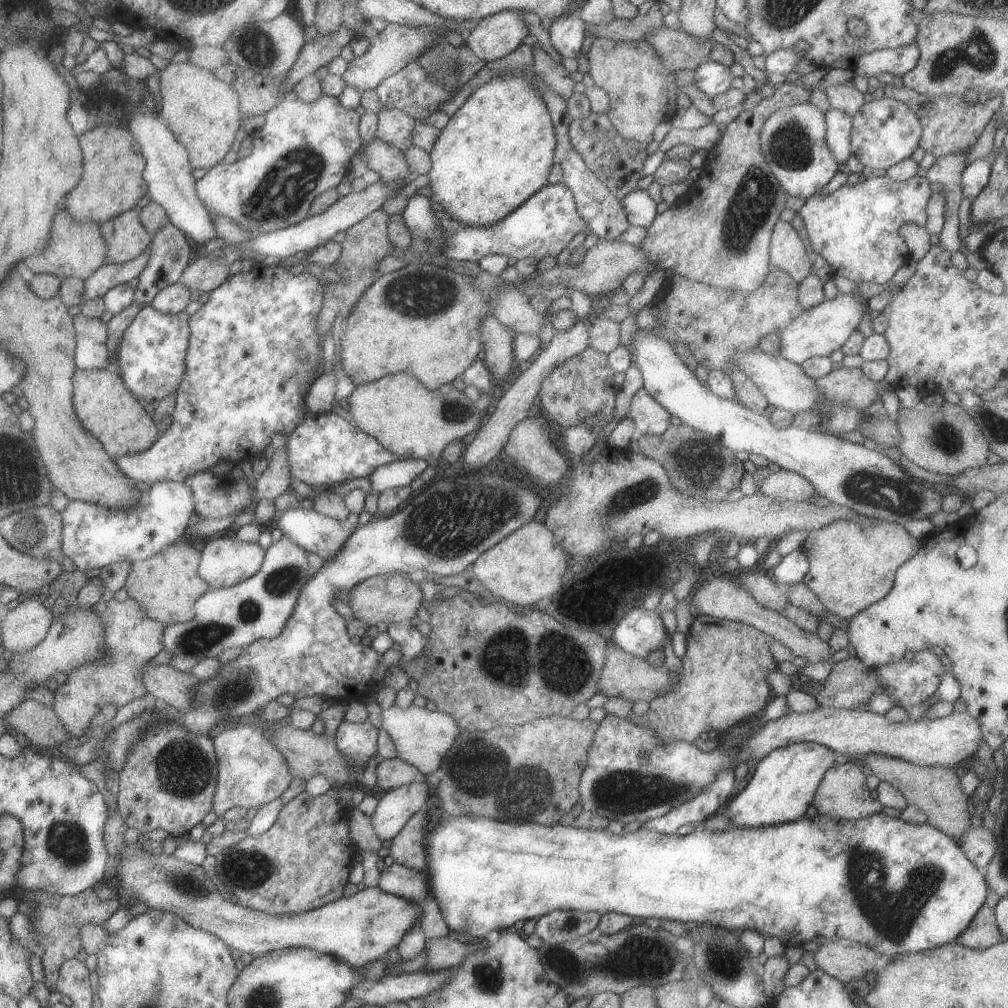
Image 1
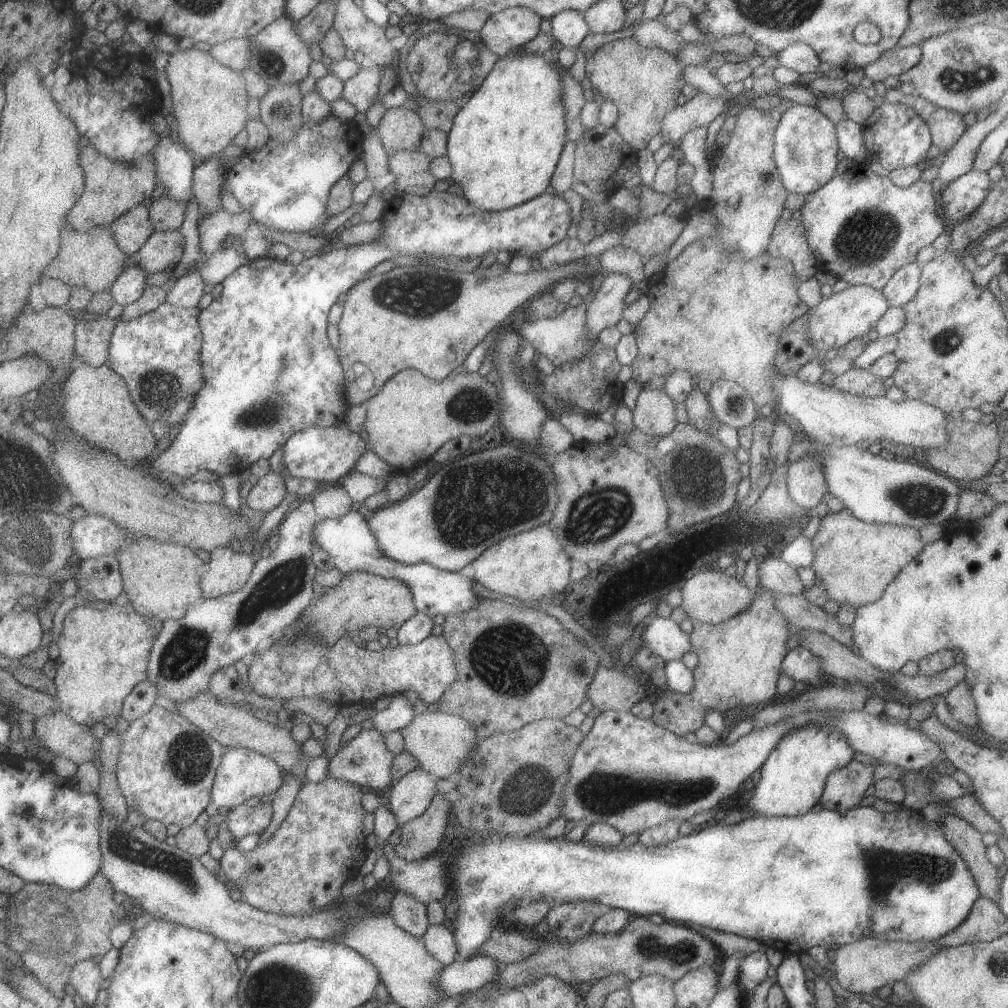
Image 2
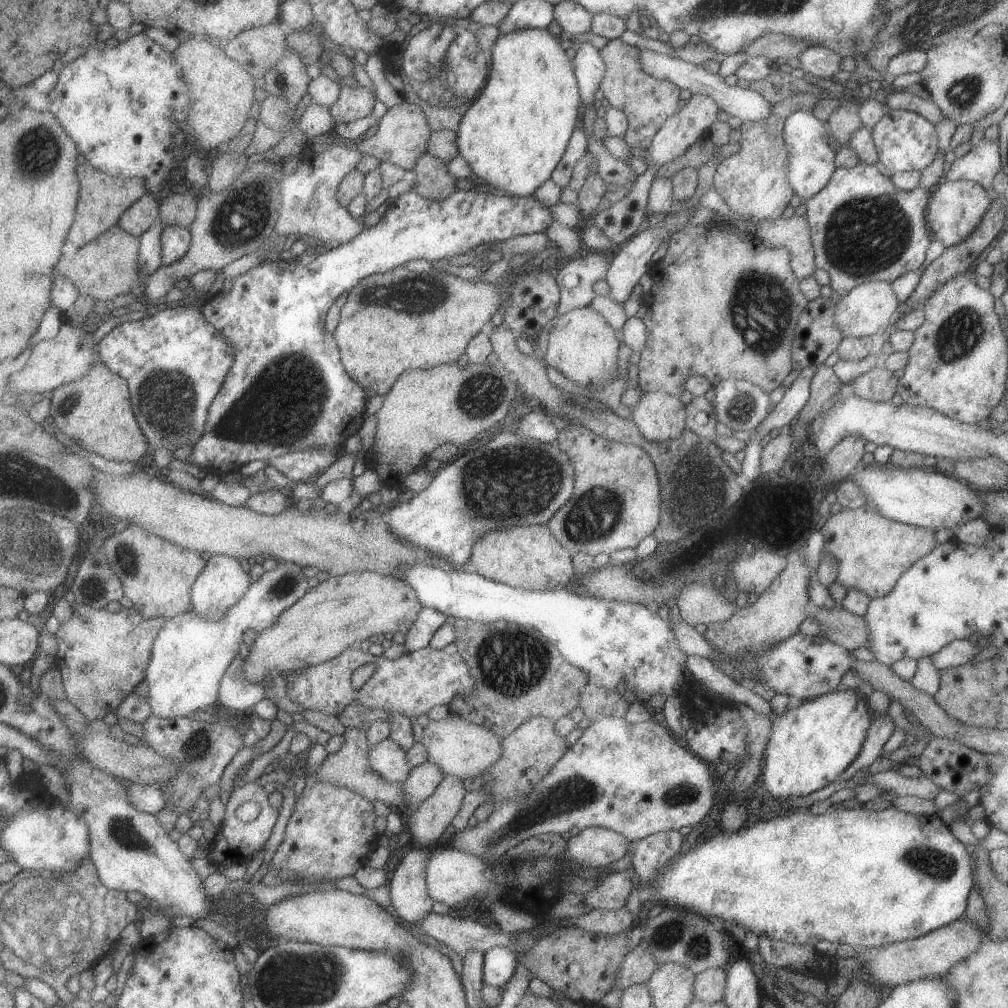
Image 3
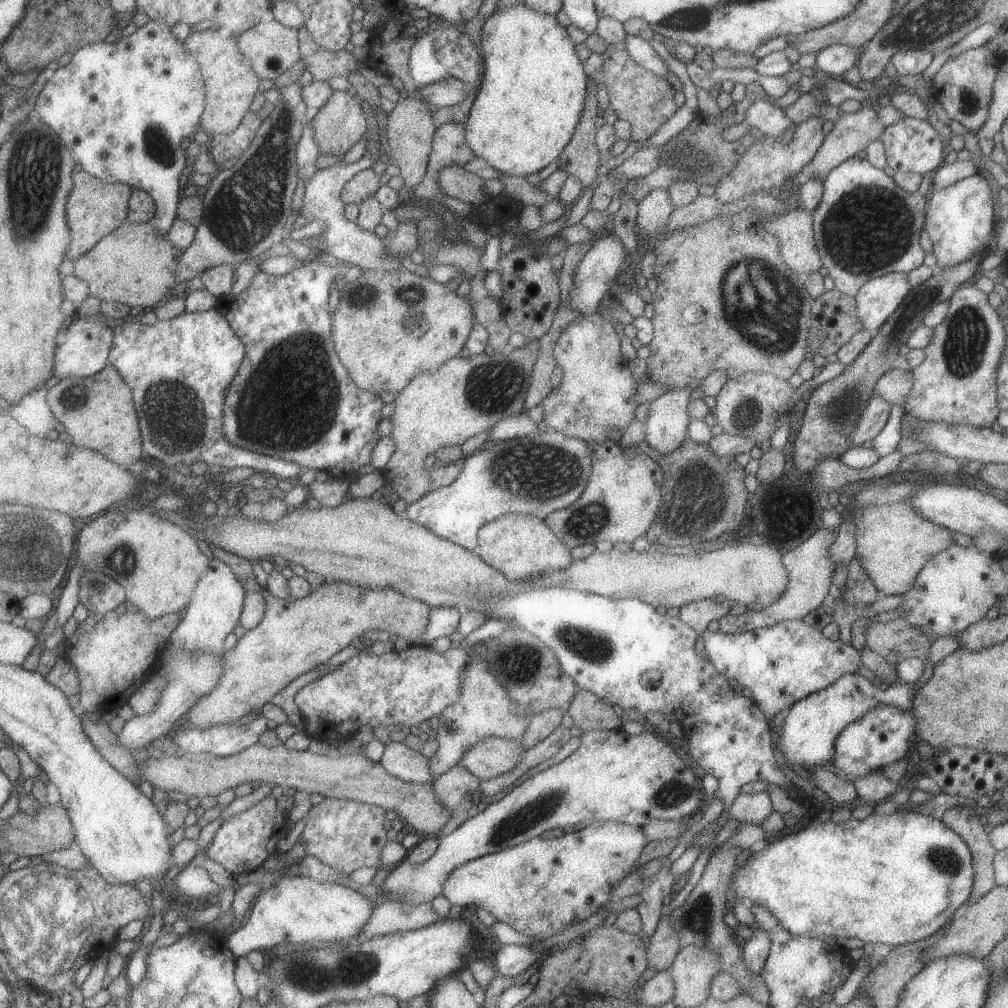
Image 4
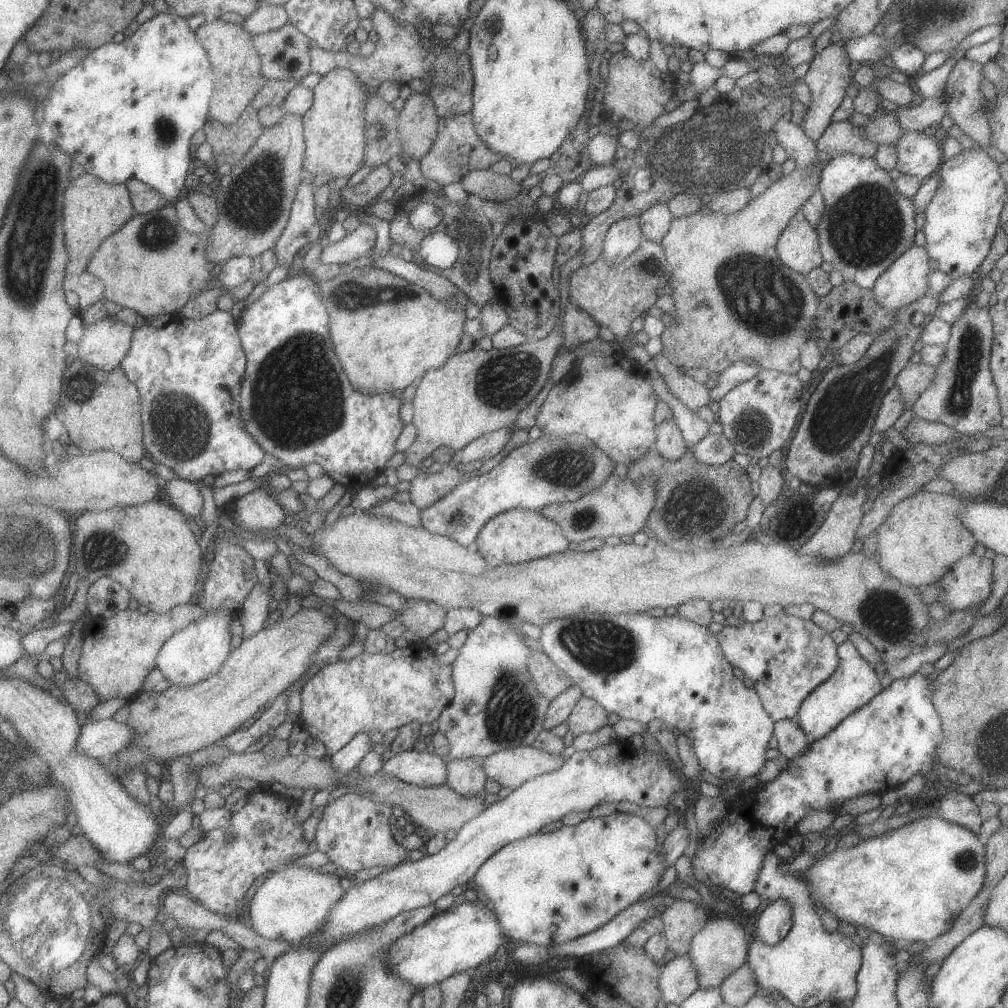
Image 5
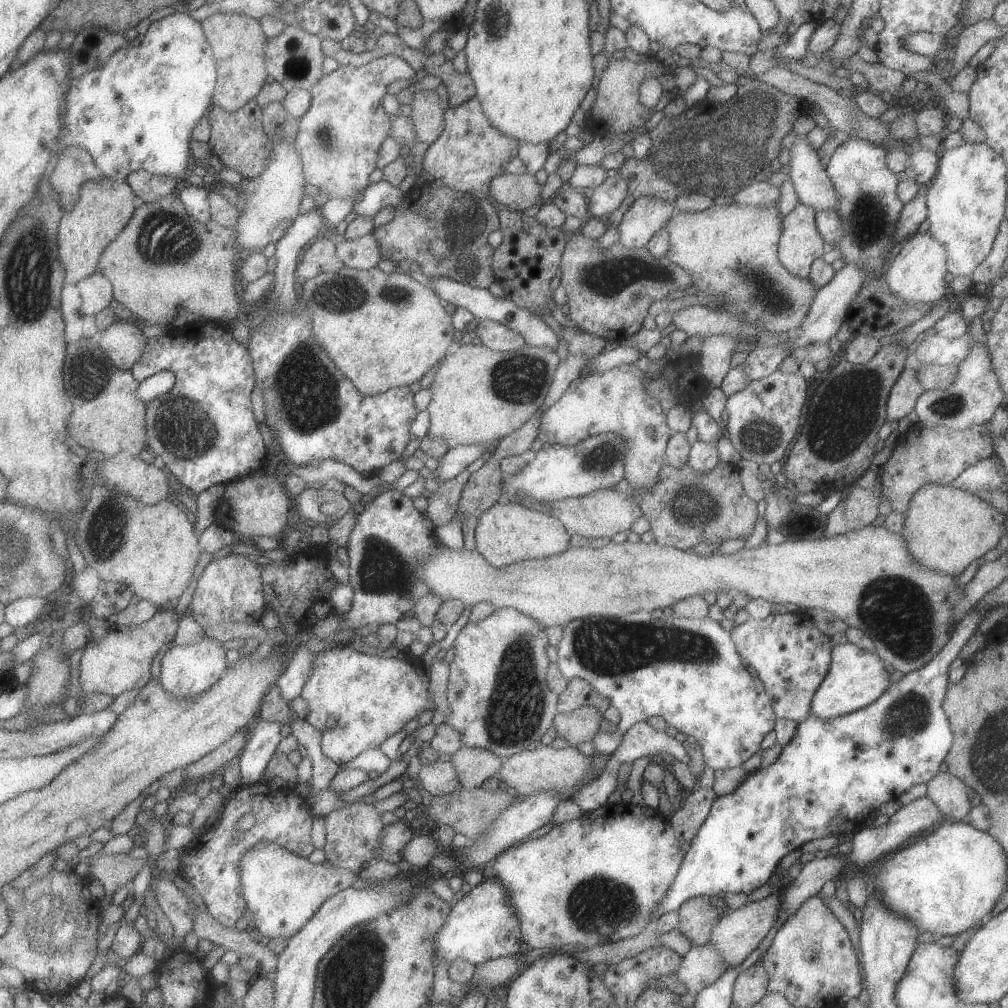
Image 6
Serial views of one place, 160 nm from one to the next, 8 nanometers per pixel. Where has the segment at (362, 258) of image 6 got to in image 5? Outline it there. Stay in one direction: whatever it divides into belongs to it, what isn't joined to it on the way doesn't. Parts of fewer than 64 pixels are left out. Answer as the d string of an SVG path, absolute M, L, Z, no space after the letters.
M360 224L354 232L347 233L346 237L339 242L324 242L324 250L320 255L320 260L324 264L336 263L347 268L350 262L365 257L372 252L375 239L374 228L367 224Z

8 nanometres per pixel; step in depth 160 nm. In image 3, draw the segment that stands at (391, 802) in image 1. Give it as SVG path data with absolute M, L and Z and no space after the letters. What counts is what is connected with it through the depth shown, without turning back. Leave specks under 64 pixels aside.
M429 759L419 766L412 767L409 776L402 782L408 803L417 808L422 800L433 794L443 777L443 771Z

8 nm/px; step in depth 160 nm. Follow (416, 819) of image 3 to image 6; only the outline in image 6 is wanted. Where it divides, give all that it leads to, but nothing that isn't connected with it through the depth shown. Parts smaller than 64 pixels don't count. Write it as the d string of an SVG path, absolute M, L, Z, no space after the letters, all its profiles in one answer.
M462 746L451 755L450 764L455 770L457 782L465 789L475 789L494 777L503 759L495 754L481 750L481 748L467 748Z

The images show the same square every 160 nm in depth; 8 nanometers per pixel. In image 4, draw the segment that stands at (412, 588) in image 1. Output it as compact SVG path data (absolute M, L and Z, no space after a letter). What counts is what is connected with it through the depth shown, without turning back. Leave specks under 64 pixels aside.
M329 581L318 585L312 593L300 599L278 599L265 593L266 609L263 618L256 627L246 630L236 640L234 647L222 654L222 663L217 684L209 692L200 696L181 716L180 723L204 729L213 725L235 723L235 720L249 714L268 702L277 692L283 690L291 680L320 664L327 663L329 658L351 640L363 640L365 631L384 630L389 634L401 636L410 644L421 644L422 634L426 631L430 606L423 601L399 594L392 588L362 589L341 581Z

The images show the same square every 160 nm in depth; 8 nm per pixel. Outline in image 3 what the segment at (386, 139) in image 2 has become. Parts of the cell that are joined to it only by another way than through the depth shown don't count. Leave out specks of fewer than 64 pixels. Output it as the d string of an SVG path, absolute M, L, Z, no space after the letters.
M403 101L401 104L386 109L377 123L376 132L370 137L361 138L356 147L358 151L367 154L367 156L374 156L380 162L391 162L406 173L410 173L417 158L426 152L430 134L431 130L424 112L416 104Z

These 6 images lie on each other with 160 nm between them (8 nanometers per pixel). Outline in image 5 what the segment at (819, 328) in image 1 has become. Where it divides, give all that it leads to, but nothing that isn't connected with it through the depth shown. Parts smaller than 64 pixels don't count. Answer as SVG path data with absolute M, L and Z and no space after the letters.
M911 246L892 262L871 288L875 304L896 312L927 293L929 256L924 247Z

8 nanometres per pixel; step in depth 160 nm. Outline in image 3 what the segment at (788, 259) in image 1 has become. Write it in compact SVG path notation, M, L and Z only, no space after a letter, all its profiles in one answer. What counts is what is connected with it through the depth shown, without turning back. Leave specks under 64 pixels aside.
M805 216L757 221L754 224L754 235L767 248L783 247L788 250L791 270L798 279L815 272L814 252Z

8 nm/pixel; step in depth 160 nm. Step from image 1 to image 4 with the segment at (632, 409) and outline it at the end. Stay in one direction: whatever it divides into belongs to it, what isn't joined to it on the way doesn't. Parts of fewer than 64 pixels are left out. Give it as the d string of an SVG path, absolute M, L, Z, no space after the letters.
M692 387L668 390L650 402L643 423L644 441L662 455L672 453L687 438L689 393Z

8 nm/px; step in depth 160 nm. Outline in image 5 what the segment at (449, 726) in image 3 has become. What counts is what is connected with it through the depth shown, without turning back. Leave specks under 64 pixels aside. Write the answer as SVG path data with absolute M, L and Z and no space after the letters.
M530 745L517 746L516 748L505 748L494 754L481 758L481 768L487 779L492 779L499 787L508 786L511 789L518 788L531 778L552 772L563 764L564 758L561 754L547 754L543 750L535 750Z

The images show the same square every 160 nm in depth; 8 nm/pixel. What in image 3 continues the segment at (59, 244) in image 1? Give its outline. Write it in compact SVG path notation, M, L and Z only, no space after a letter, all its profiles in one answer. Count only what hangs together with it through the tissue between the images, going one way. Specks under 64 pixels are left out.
M115 224L76 251L65 250L54 268L71 280L81 295L90 296L95 301L110 301L120 294L131 293L134 285L146 283L148 276L138 271L139 245L138 237Z

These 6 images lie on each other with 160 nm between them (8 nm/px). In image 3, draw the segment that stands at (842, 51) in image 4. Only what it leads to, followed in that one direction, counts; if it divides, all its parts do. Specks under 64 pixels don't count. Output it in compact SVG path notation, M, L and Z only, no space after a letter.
M819 45L807 47L795 60L794 64L801 67L806 73L831 79L831 76L839 70L841 57L830 48Z

